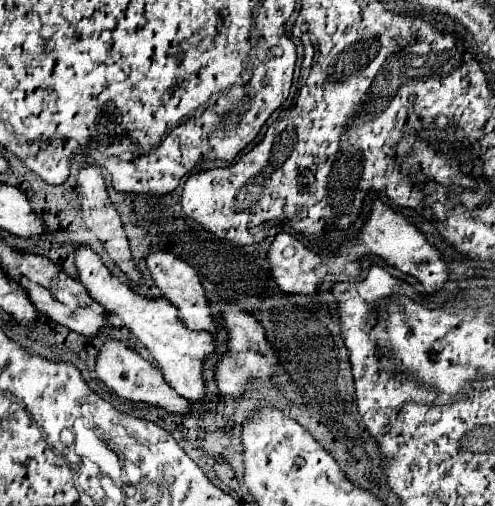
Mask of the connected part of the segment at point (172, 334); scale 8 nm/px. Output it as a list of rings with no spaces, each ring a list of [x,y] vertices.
[[[80,246],[76,250],[76,268],[78,268],[78,280],[90,290],[90,296],[96,302],[100,302],[108,312],[118,314],[122,322],[134,332],[134,336],[154,354],[158,368],[164,372],[164,378],[170,382],[170,386],[192,402],[204,402],[206,388],[204,388],[202,372],[204,372],[204,362],[216,350],[214,336],[210,332],[190,330],[184,324],[184,320],[178,316],[178,310],[172,302],[164,298],[150,300],[130,290],[126,284],[122,284],[116,276],[110,274],[110,270],[100,260],[100,256],[90,248]]]

